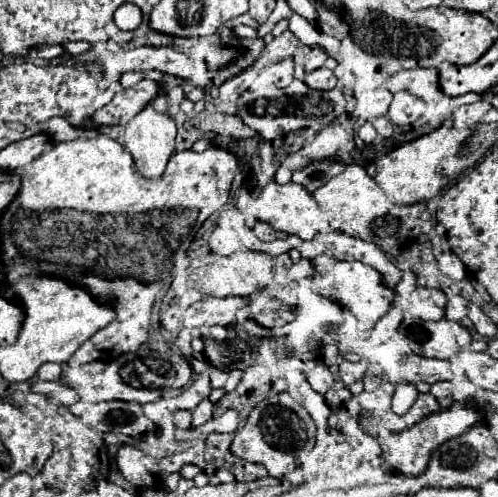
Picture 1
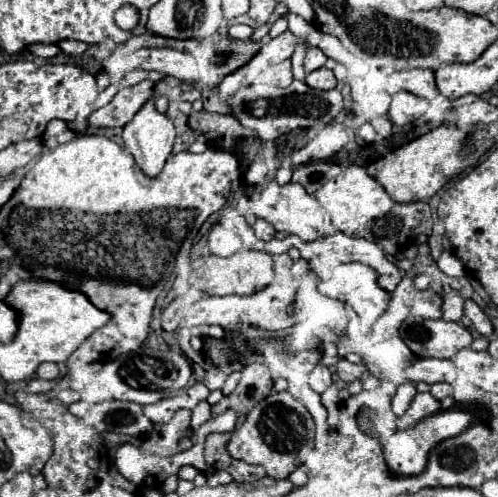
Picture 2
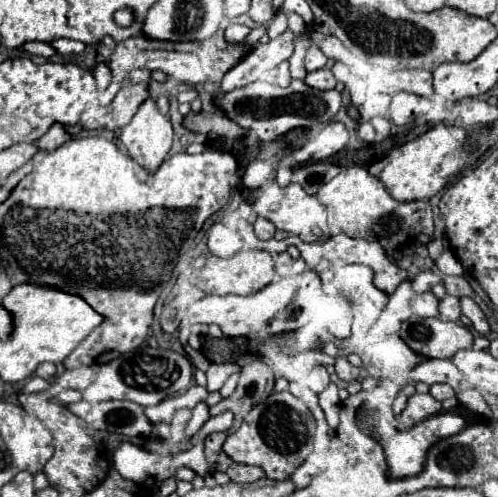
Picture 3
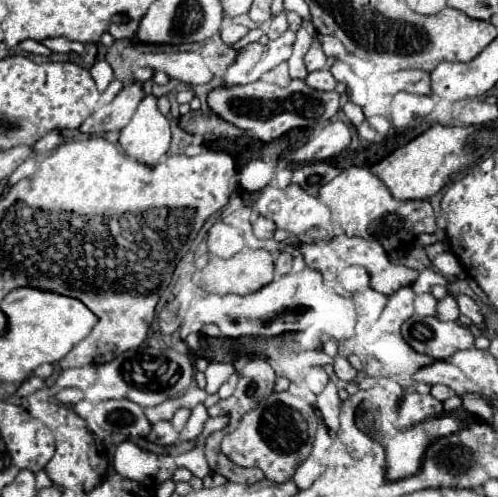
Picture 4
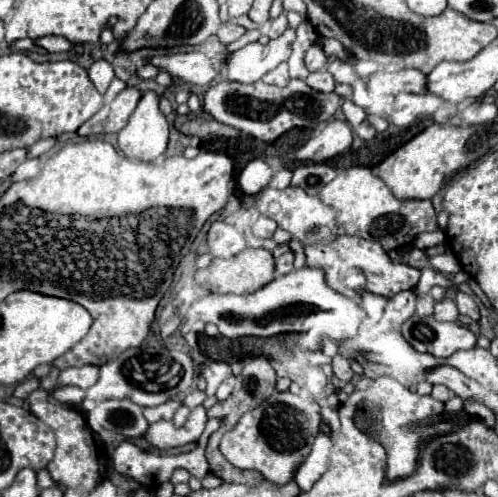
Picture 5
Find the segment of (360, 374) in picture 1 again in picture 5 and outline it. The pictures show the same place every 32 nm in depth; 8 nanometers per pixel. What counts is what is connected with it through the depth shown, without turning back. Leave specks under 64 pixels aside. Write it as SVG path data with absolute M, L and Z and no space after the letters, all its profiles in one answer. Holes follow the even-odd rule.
M334 356L332 360L332 368L334 368L334 374L344 380L344 382L350 382L354 378L354 372L350 368L350 362L344 358L344 356Z

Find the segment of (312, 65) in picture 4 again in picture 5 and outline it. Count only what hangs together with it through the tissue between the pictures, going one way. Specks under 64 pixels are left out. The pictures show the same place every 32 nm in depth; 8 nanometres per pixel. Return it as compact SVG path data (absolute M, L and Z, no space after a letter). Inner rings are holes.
M312 44L306 52L306 68L310 72L316 72L316 70L322 70L326 66L326 62L328 62L328 58L322 52L322 48L318 44Z

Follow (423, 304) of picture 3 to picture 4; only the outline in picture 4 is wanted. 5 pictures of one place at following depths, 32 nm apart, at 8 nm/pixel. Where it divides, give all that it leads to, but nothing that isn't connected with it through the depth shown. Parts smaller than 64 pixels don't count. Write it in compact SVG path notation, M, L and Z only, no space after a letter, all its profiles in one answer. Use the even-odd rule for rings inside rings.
M420 294L414 302L414 312L418 316L436 316L436 304L438 300L432 294Z

